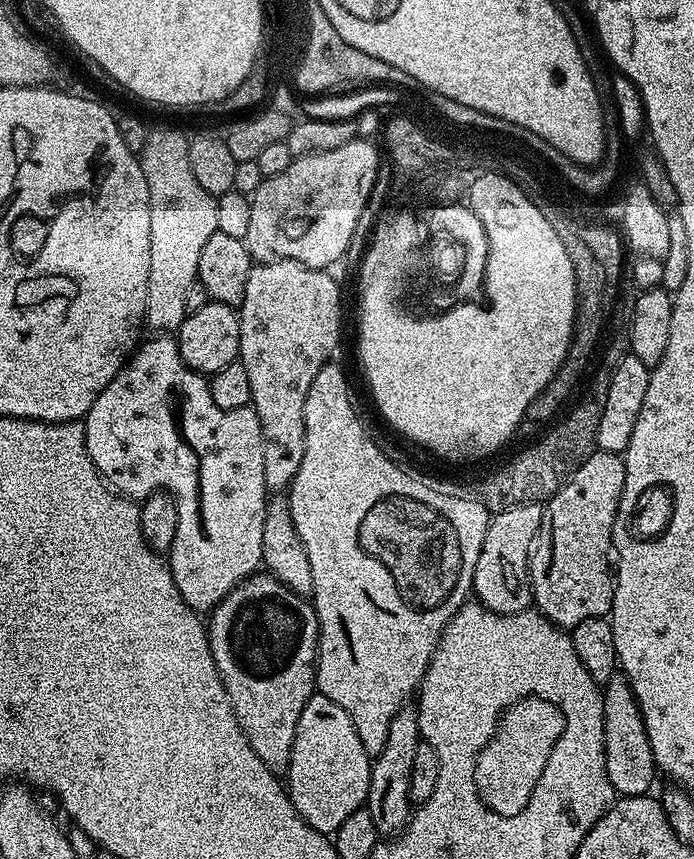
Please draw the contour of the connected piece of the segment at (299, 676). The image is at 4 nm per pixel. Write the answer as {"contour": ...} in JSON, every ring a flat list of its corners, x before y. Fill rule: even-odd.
{"contour":[[253,574,222,602,212,609,206,620,208,641,218,674,232,703,234,714,246,742,262,758,268,769,276,775,287,773,289,758,294,746,298,718,316,688,316,649,320,643,320,627,316,610,305,597,292,592,271,574]]}

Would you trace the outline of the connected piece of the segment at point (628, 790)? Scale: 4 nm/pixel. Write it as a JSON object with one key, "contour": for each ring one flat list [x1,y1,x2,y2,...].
{"contour":[[617,674,603,685,604,698,604,757,606,774,621,796,642,796,649,791,652,779,658,776,654,754,650,750,650,738,642,718,640,703,634,698,634,690,623,675]]}

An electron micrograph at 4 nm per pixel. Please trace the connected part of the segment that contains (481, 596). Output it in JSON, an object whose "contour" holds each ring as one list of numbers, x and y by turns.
{"contour":[[544,504,514,506,514,510,495,513,488,521,486,538,474,566,472,592,475,599,488,608,505,616,515,612,527,612,533,603,528,579,528,562,532,558,532,546,544,520]]}

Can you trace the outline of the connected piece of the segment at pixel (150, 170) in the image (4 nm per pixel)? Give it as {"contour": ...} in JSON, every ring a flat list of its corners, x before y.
{"contour":[[176,128,151,129,144,148,138,154,140,165,146,174,146,186,150,190,150,282,146,290,144,318,147,327,152,327,151,331,156,334,172,334,182,326,184,317,188,315,186,290,190,287,190,282,197,280,202,246,218,226,217,197,198,186,198,178,194,178,194,170,190,170,188,142,189,137,183,136]]}

